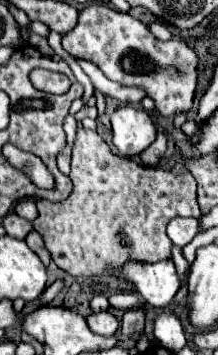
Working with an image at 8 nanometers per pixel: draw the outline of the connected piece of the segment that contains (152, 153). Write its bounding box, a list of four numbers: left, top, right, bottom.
[140,131,166,167]

